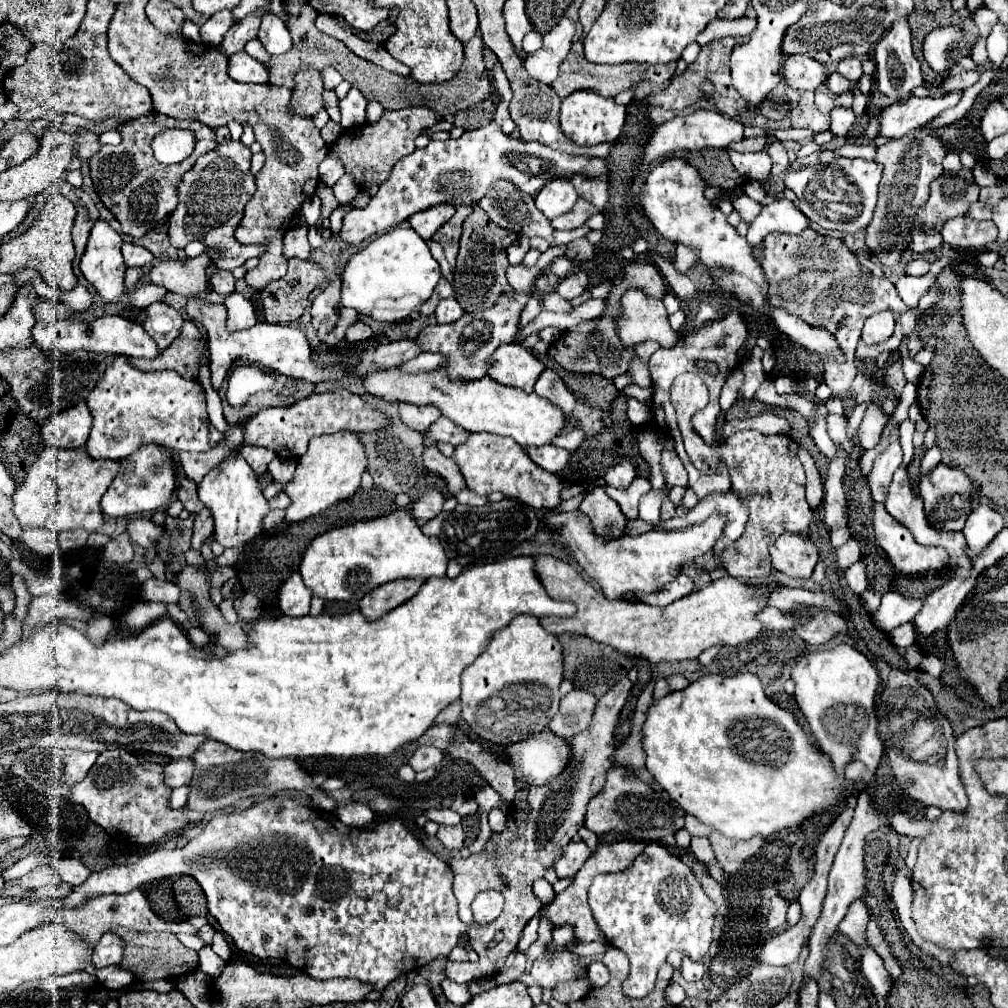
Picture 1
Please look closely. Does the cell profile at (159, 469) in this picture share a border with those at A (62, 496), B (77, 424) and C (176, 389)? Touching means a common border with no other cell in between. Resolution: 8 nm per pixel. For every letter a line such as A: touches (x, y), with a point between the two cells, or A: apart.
A: touches (106, 490)
B: apart
C: touches (142, 444)

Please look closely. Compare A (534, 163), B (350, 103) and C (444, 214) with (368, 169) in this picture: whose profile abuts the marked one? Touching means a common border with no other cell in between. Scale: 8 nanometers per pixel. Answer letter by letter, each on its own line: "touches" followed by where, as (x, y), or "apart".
A: touches (394, 164)
B: touches (354, 127)
C: apart

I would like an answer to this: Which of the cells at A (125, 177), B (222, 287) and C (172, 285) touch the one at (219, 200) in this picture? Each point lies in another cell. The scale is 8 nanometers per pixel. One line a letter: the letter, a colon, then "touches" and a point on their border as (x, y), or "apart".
A: touches (181, 177)
B: touches (225, 269)
C: touches (213, 253)

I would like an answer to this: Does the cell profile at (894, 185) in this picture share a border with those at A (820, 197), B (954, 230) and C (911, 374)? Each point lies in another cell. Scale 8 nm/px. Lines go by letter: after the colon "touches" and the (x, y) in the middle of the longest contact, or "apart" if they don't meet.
A: touches (877, 191)
B: apart
C: apart

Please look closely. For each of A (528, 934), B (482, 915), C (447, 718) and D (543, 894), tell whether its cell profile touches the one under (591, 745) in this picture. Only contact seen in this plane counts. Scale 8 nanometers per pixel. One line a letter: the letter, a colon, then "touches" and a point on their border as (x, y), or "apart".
A: touches (523, 928)
B: touches (475, 897)
C: apart
D: touches (533, 891)

